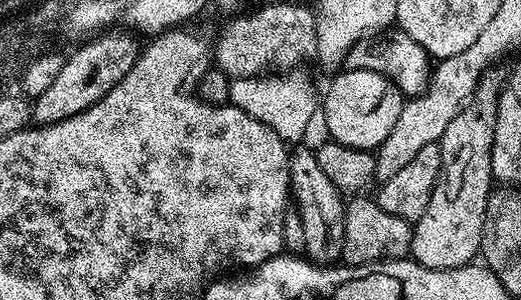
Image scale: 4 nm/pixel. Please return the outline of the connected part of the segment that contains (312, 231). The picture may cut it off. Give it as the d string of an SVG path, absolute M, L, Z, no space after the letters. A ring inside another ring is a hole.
M310 148L299 149L296 153L294 150L289 157L289 168L291 170L289 193L305 227L306 256L321 265L338 262L342 258L342 242L345 239L344 194L333 187L325 173L317 167L317 159Z

